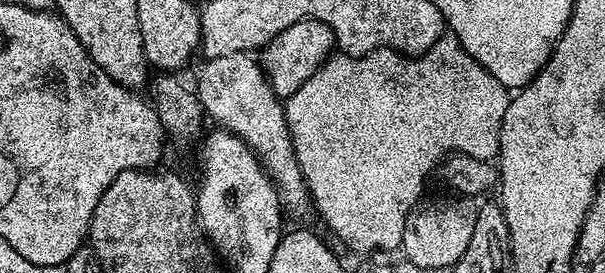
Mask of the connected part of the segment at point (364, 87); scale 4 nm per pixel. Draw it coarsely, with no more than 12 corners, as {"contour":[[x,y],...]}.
{"contour":[[443,34],[331,55],[285,97],[313,205],[401,249],[451,154],[493,161],[511,93]]}

